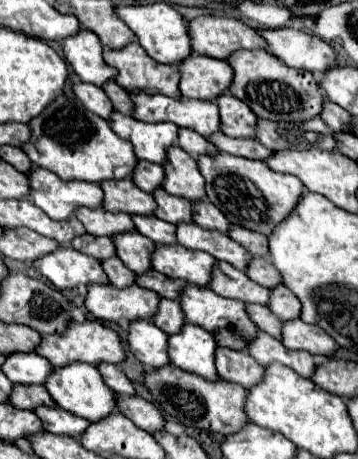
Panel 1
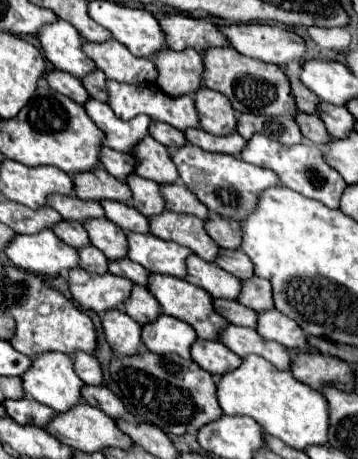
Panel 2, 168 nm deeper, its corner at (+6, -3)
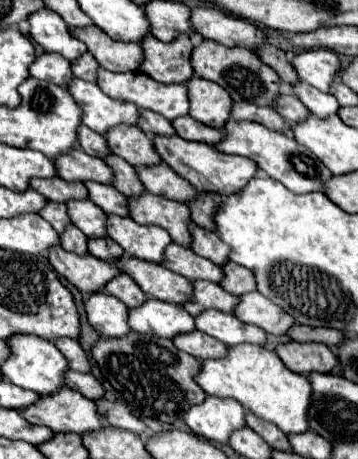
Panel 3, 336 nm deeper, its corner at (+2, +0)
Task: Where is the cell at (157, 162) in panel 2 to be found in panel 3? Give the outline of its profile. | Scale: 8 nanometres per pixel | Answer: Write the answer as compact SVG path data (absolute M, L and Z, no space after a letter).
M114 126L104 136L112 154L124 158L134 168L162 162L152 146L152 140L138 126Z

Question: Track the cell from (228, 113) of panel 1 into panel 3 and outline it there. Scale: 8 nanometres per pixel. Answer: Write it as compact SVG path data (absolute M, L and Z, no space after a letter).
M194 76L188 80L186 88L190 98L188 114L210 128L224 126L226 118L230 118L232 98L222 86L216 86L214 82Z

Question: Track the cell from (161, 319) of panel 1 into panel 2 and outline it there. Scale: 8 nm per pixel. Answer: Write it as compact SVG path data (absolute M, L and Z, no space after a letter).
M140 285L134 287L132 295L128 297L128 303L124 303L124 311L140 325L148 325L162 315L162 309L156 297L152 297L152 293Z

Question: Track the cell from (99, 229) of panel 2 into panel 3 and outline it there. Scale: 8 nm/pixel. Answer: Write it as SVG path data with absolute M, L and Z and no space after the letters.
M90 200L66 202L66 208L72 224L86 236L106 236L106 214L96 204Z

